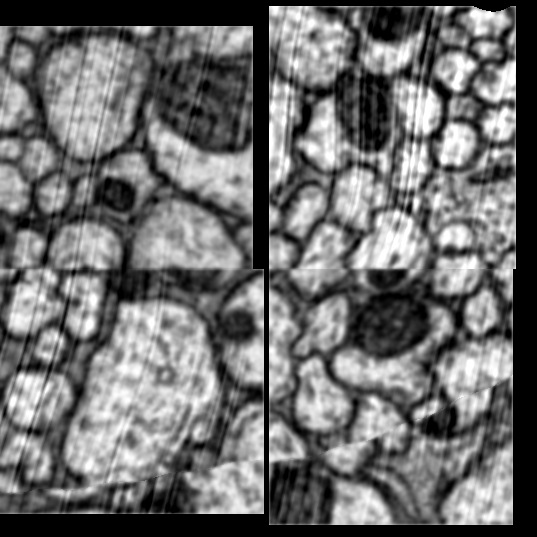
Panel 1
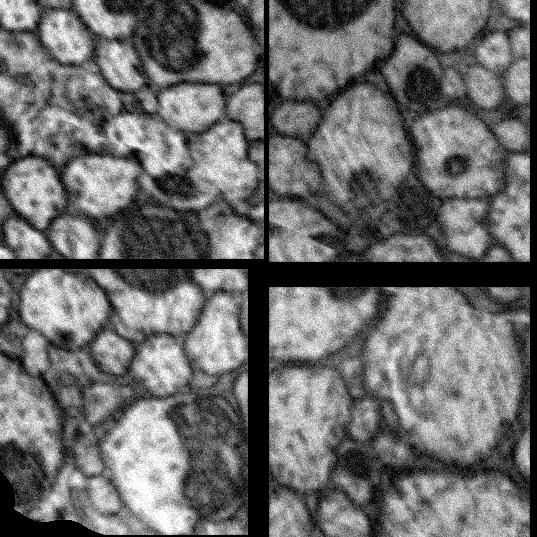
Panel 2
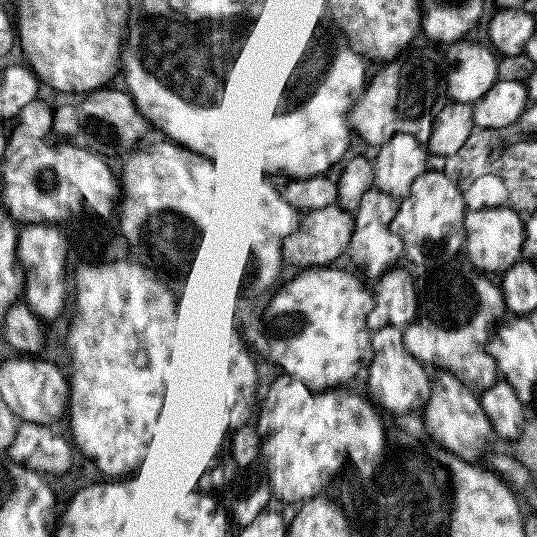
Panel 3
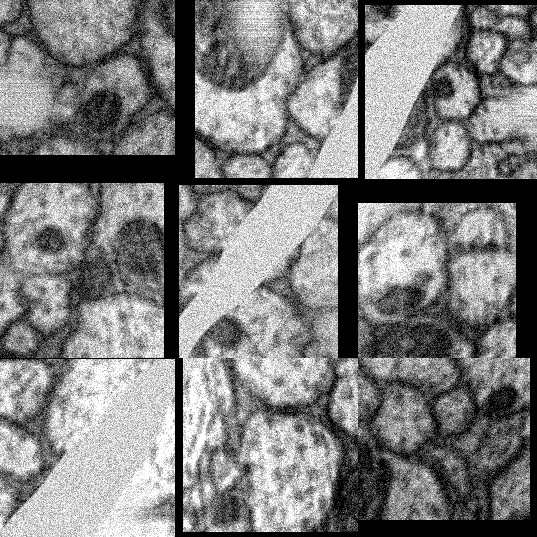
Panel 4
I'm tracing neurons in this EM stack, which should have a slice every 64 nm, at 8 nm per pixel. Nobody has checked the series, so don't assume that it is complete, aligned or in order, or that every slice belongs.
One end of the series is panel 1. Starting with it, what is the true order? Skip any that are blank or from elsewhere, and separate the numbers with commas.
1, 3, 4, 2

